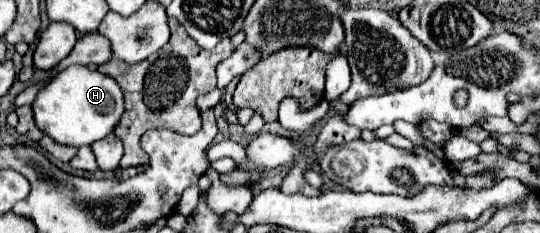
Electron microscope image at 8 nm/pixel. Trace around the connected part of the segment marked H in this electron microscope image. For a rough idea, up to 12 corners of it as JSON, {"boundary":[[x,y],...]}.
{"boundary":[[67,67],[33,103],[37,127],[71,147],[107,137],[123,91]]}

